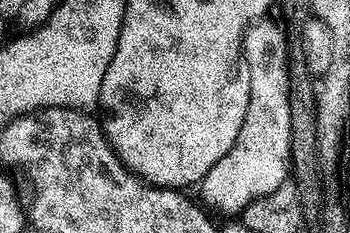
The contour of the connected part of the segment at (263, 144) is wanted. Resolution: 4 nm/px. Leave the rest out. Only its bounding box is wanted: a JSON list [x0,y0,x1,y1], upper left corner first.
[198,16,290,215]

